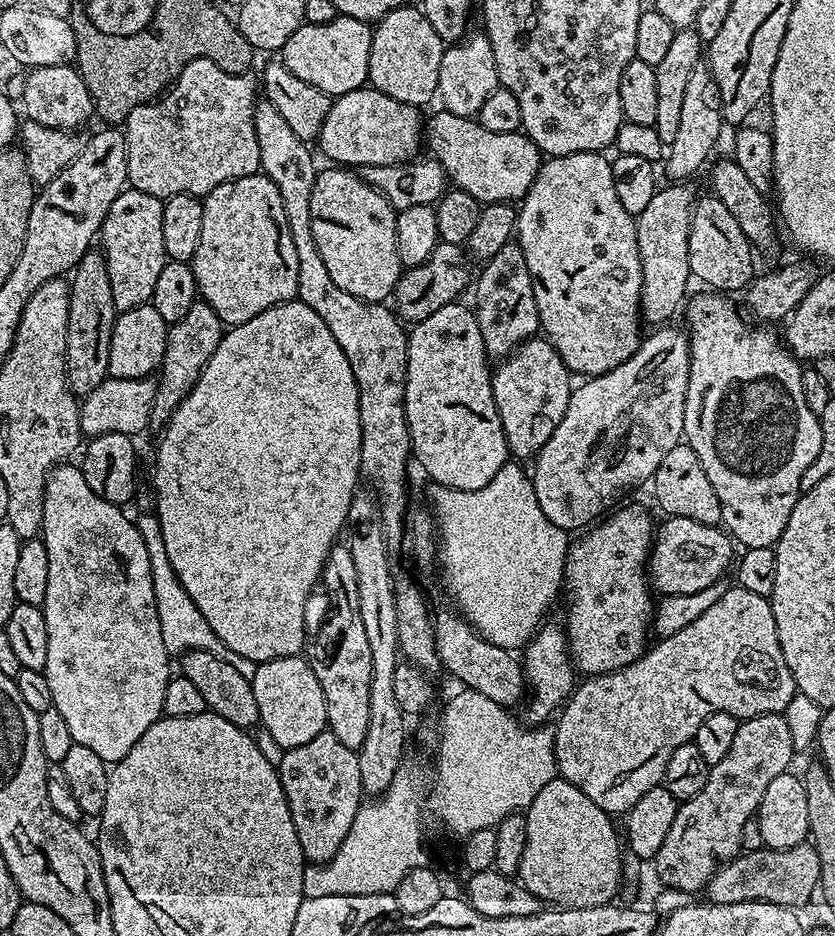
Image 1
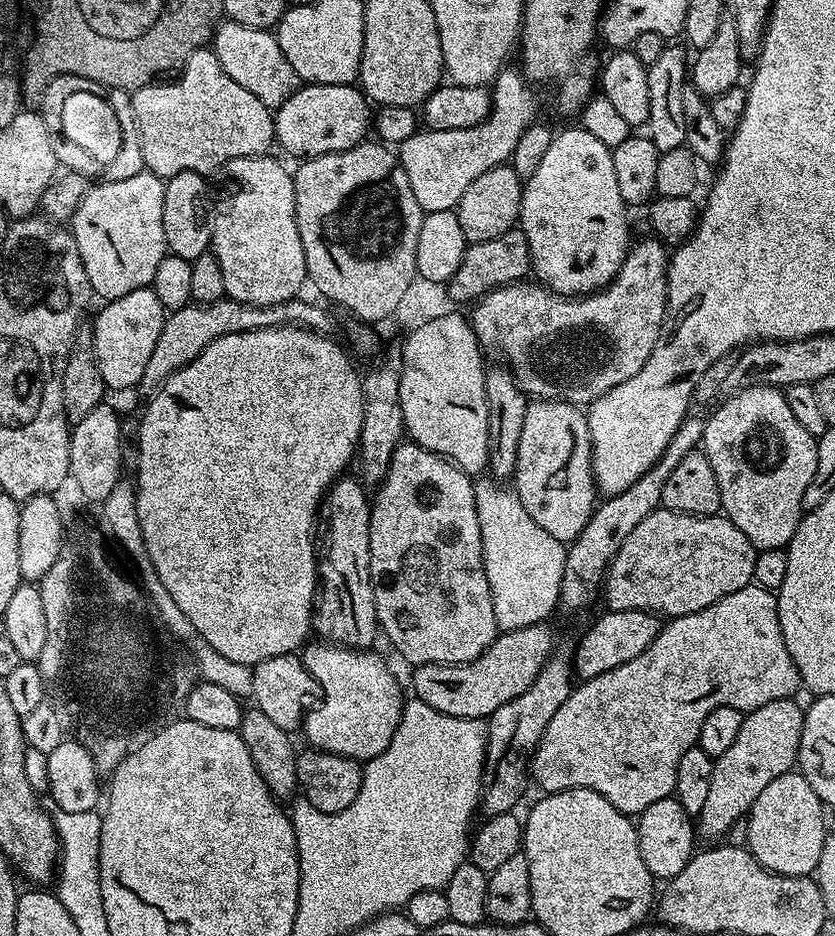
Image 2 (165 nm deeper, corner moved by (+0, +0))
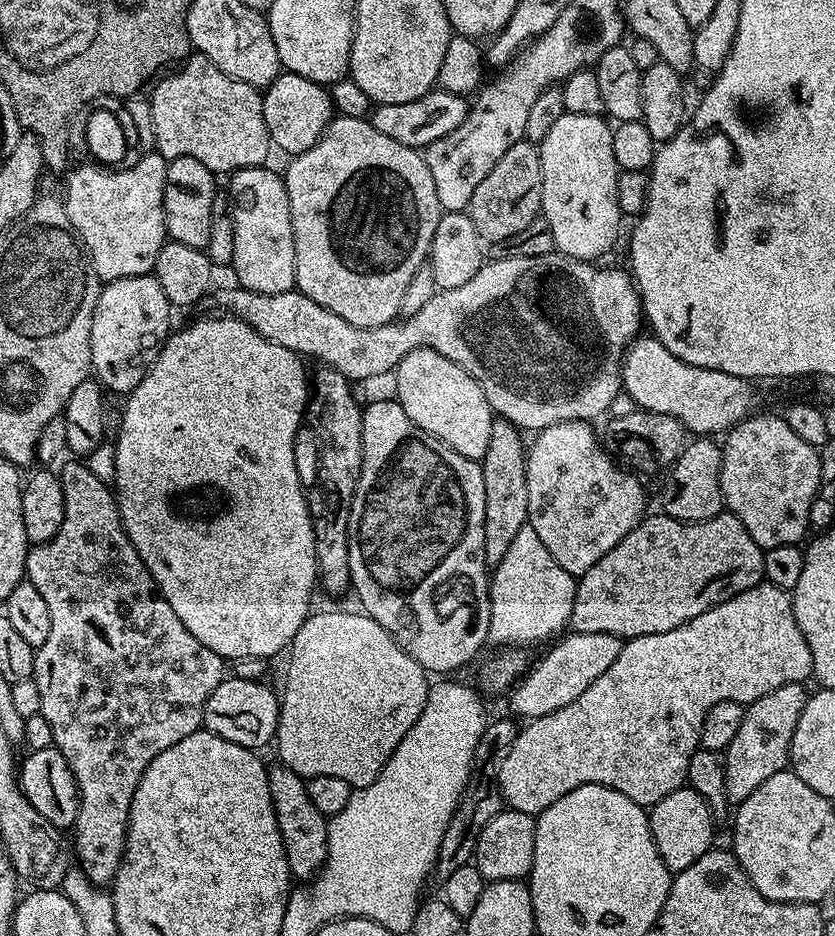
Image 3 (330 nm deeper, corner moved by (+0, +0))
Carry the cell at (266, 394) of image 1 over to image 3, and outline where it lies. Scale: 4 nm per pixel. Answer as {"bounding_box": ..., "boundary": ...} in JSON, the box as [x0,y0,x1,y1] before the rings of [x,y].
{"bounding_box":[114,314,318,662],"boundary":[[[227,314],[204,315],[208,316],[202,317],[201,320],[194,321],[189,328],[184,328],[181,332],[173,331],[171,335],[169,335],[168,341],[164,343],[163,350],[160,351],[154,363],[148,367],[148,373],[144,375],[142,382],[138,382],[138,386],[132,392],[127,393],[125,400],[128,401],[124,404],[124,417],[120,420],[120,433],[114,437],[114,443],[116,445],[114,495],[116,505],[120,508],[120,520],[124,523],[124,529],[130,538],[130,542],[134,546],[134,550],[138,550],[142,562],[150,570],[150,574],[154,578],[160,595],[166,598],[166,602],[170,602],[170,607],[174,609],[174,614],[178,614],[178,618],[182,618],[182,626],[186,626],[186,630],[190,630],[190,634],[194,634],[194,638],[198,638],[198,642],[202,642],[202,646],[210,646],[210,650],[214,650],[214,654],[223,656],[225,661],[235,662],[242,658],[250,658],[251,656],[269,658],[268,656],[274,655],[275,652],[281,651],[280,653],[283,653],[285,649],[291,645],[294,634],[298,634],[302,622],[310,614],[310,609],[313,607],[313,605],[311,606],[312,587],[315,589],[318,584],[316,551],[314,550],[314,530],[312,529],[312,520],[308,516],[308,504],[304,500],[304,488],[300,484],[298,470],[296,469],[296,446],[298,437],[302,432],[302,421],[305,419],[306,409],[310,399],[310,376],[307,371],[304,373],[305,361],[301,359],[297,353],[291,352],[286,346],[271,344],[269,340],[259,336],[253,328],[246,326],[246,322],[237,320],[236,317]]]}

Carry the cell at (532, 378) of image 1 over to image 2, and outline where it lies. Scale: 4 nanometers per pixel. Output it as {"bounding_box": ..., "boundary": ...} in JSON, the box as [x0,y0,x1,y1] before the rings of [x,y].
{"bounding_box":[514,399,598,546],"boundary":[[[533,399],[526,410],[526,418],[522,421],[522,438],[518,438],[518,458],[514,473],[514,491],[516,497],[526,506],[526,514],[542,526],[548,534],[558,538],[566,546],[582,534],[584,527],[590,522],[592,511],[598,503],[596,480],[592,476],[592,439],[588,429],[588,417],[575,404],[567,404],[565,400]]]}

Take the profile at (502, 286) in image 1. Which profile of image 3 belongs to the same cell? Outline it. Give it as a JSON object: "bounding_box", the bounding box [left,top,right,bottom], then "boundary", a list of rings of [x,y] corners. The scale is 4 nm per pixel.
{"bounding_box":[479,419,528,566],"boundary":[[[493,419],[492,429],[490,430],[490,446],[486,446],[486,454],[484,459],[479,461],[482,470],[482,483],[486,485],[486,518],[484,519],[484,562],[489,566],[495,566],[502,562],[502,558],[506,558],[506,550],[510,550],[510,542],[514,542],[518,530],[522,530],[522,526],[528,523],[528,499],[526,498],[526,440],[522,437],[521,429],[511,424],[509,420]]]}

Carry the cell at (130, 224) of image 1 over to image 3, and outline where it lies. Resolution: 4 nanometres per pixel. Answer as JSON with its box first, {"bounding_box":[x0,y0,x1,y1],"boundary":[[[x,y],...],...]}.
{"bounding_box":[62,150,168,282],"boundary":[[[152,150],[144,154],[133,169],[120,166],[109,170],[99,163],[89,163],[81,168],[73,167],[67,173],[68,185],[62,191],[62,199],[70,226],[74,226],[88,253],[92,269],[104,282],[149,275],[166,243],[164,187],[168,161]]]}

